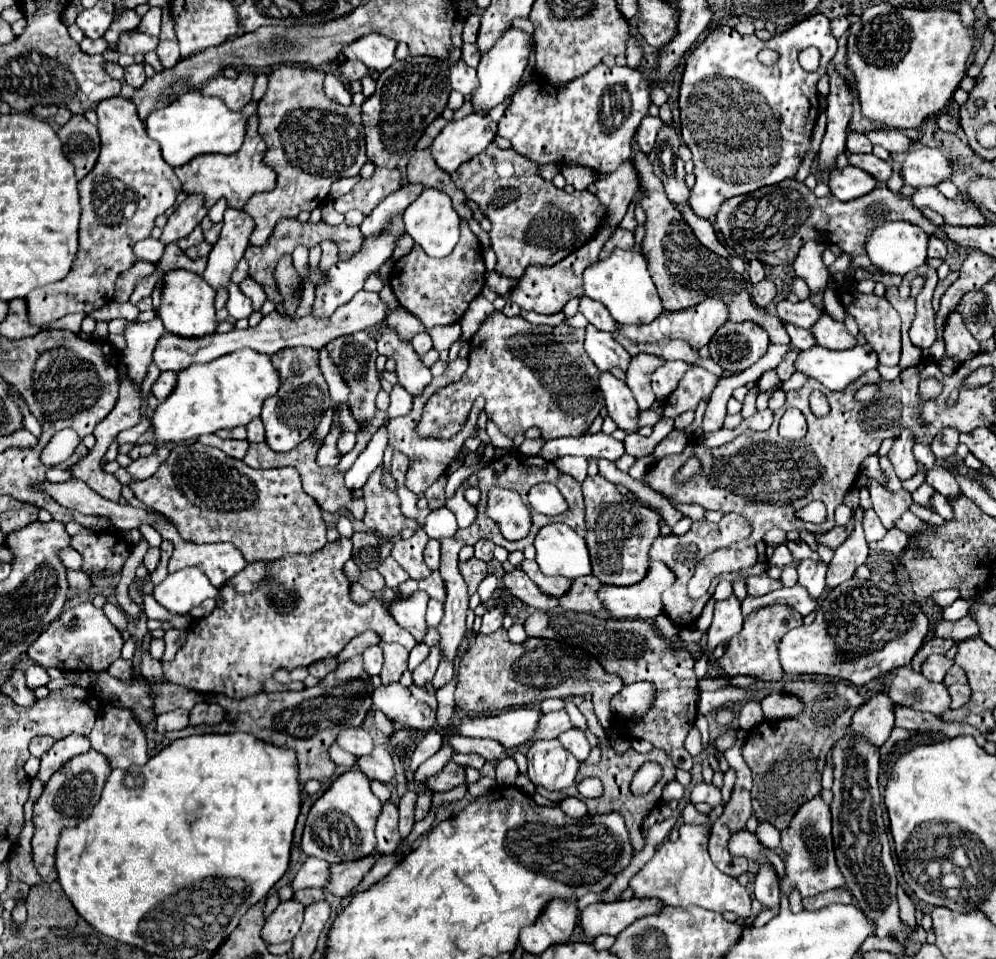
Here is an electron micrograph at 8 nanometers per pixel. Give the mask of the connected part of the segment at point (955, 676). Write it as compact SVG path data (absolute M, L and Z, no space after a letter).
M959 666L951 668L951 672L947 672L947 676L945 676L945 680L943 680L943 684L945 684L945 686L951 686L951 684L955 684L955 682L959 682L959 684L967 684L965 670L963 670L963 668L959 668Z

